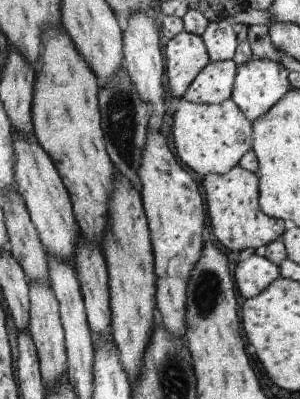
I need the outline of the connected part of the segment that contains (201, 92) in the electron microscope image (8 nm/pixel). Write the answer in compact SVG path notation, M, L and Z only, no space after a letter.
M233 60L208 63L181 99L196 104L220 104L231 99L236 71Z

